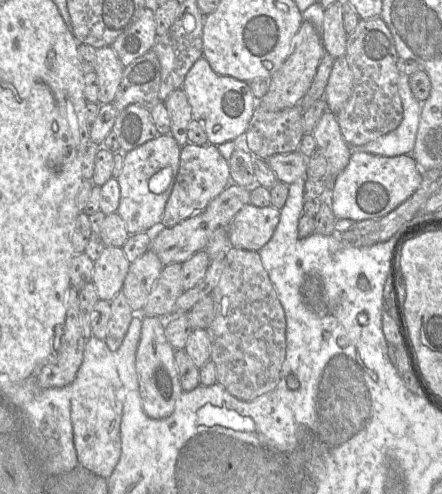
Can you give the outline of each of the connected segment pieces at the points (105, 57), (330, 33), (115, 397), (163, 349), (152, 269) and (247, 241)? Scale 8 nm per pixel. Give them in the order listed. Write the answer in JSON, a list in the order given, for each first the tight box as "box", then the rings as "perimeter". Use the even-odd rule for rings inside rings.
[{"box":[94,46,124,103],"perimeter":[[[111,46],[96,50],[94,71],[99,81],[98,103],[112,103],[122,79],[124,66]]]},{"box":[321,1,348,58],"perimeter":[[[339,1],[332,3],[324,10],[321,40],[326,53],[334,58],[346,53],[348,34],[343,26],[343,9]]]},{"box":[71,336,126,478],"perimeter":[[[94,336],[86,341],[82,365],[72,386],[71,419],[79,465],[108,478],[121,457],[121,421],[126,389],[112,352],[104,340]]]},{"box":[137,316,183,419],"perimeter":[[[155,316],[142,317],[141,338],[137,349],[137,373],[142,407],[153,419],[168,417],[183,392],[175,361],[175,349],[165,334],[165,319]]]},{"box":[122,249,163,313],"perimeter":[[[150,249],[130,263],[122,292],[134,313],[142,311],[163,267],[158,256]]]},{"box":[228,205,280,251],"perimeter":[[[245,205],[228,226],[231,247],[259,251],[271,239],[280,220],[280,210],[270,205]]]}]

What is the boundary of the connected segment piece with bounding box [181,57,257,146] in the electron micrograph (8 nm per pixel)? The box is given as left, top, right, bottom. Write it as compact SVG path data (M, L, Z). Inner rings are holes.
M200 57L187 73L181 88L187 95L192 118L203 124L209 144L217 146L246 132L257 106L248 83L217 74L204 57Z

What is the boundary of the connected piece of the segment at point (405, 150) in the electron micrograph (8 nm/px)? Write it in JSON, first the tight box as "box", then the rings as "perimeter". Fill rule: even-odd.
{"box":[352,73,422,157],"perimeter":[[[400,73],[398,91],[403,106],[403,118],[399,126],[362,147],[352,147],[353,150],[388,157],[412,153],[419,127],[422,102],[412,94],[409,75]]]}

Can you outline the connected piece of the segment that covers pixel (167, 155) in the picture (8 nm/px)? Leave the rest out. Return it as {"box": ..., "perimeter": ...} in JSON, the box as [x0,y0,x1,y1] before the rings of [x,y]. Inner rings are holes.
{"box":[116,134,181,235],"perimeter":[[[159,134],[156,138],[124,154],[123,168],[116,178],[120,186],[117,213],[125,222],[130,235],[146,232],[161,223],[178,174],[181,148],[171,134]]]}

